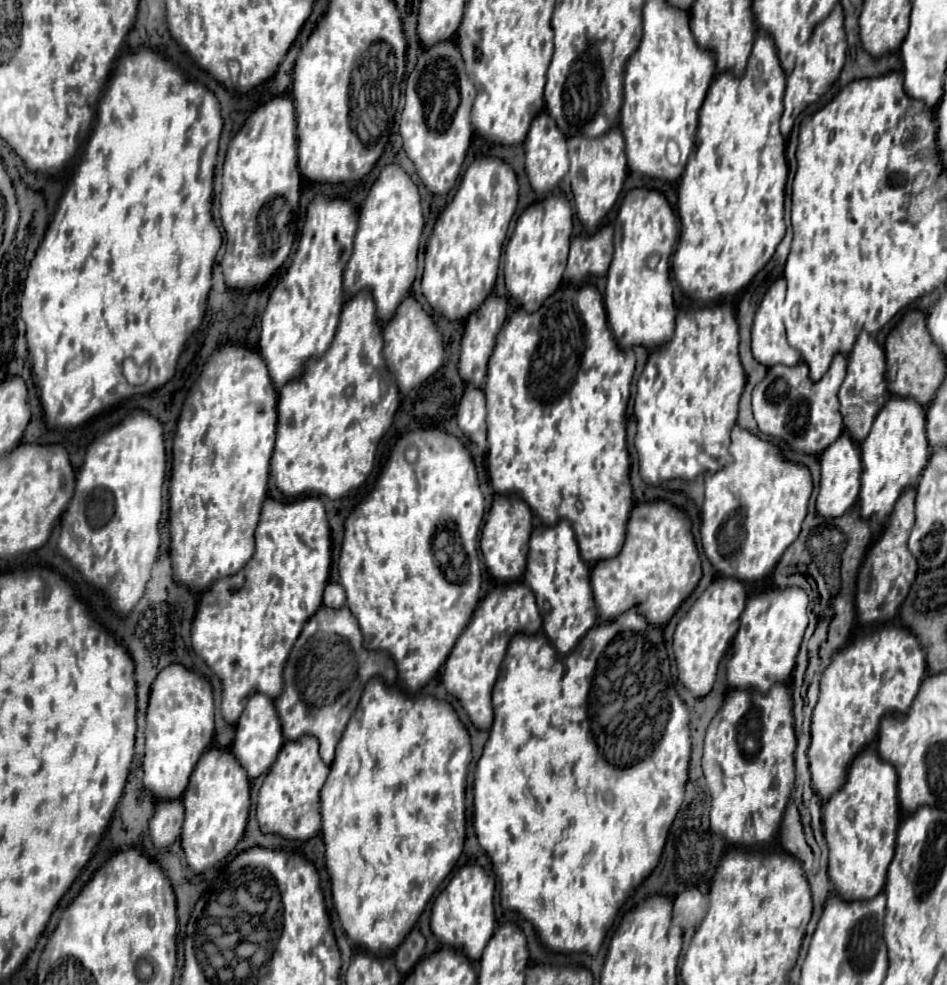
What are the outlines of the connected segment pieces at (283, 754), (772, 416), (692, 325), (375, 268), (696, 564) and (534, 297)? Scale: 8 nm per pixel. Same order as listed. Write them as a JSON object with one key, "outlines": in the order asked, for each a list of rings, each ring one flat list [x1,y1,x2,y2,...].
{"outlines":[[[303,736,297,740,285,742,259,790,257,820,259,820,261,830,271,832,271,834,281,834,283,838,289,838,289,840,313,838,321,828,321,788,327,780,327,774,329,774,329,766,319,758,319,740,315,736]],[[843,354,833,356,827,374,817,382,809,378,809,368,805,362,791,368,783,364,769,368,765,380,753,390,753,414,759,430,785,440,793,450,821,454,843,432,843,416,839,410,837,392,845,370,847,358]],[[713,304,699,310,677,310,671,340,651,350,637,382,635,446,639,452,639,470,645,482,661,484,669,478,693,480,699,472,715,472,719,466,731,462,729,432,735,424,739,396,745,386,745,372,737,348,739,334,735,326,735,310,727,304]],[[387,164,371,186,361,212,353,254,345,268,345,298,353,298,359,290,369,288,375,298,377,318,389,320,399,302,409,294,417,272,417,250,423,230,421,200,415,182,399,164]],[[655,500,637,504,627,522,623,548,617,556,599,560,591,572,591,588,601,622,639,606,649,622,665,626,679,604,693,592,701,578,701,560,691,534,691,520,685,510]],[[565,194,549,196,539,204,525,208,517,218,513,236,505,246,505,286,509,296,527,312,539,310,543,300,551,296,563,282,567,266,569,240,573,232,573,210]]]}

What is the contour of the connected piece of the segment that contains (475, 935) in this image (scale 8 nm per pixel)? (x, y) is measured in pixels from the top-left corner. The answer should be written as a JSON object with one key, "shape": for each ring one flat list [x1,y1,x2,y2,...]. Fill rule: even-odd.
{"shape":[[467,864,459,872,455,872,445,890,441,890,441,894,437,896,431,910,431,930,439,938,439,942,445,946,459,946,461,950,467,950,467,958,479,960,495,930,493,894,495,882,481,866]]}

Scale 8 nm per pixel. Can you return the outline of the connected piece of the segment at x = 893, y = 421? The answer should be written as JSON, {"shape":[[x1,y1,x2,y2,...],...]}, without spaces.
{"shape":[[889,396,885,406,875,416,871,432,861,444,863,474,859,508,863,518,875,518,879,520,879,524,883,524,891,514,899,494,919,480,919,474,927,464,927,458,931,456,931,446,927,446,925,424,925,408,915,402,915,398]]}

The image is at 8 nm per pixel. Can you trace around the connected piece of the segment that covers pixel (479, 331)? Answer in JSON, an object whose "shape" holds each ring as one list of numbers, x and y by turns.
{"shape":[[491,294,483,300,483,304,471,312,465,320,465,332,461,338,461,358,459,358,459,374,467,384,473,386,483,386,485,376,487,376,487,362,491,356,491,350,495,346,495,334,499,332,499,326,503,326,505,318,509,312,509,302,507,298,499,298,497,294]]}

